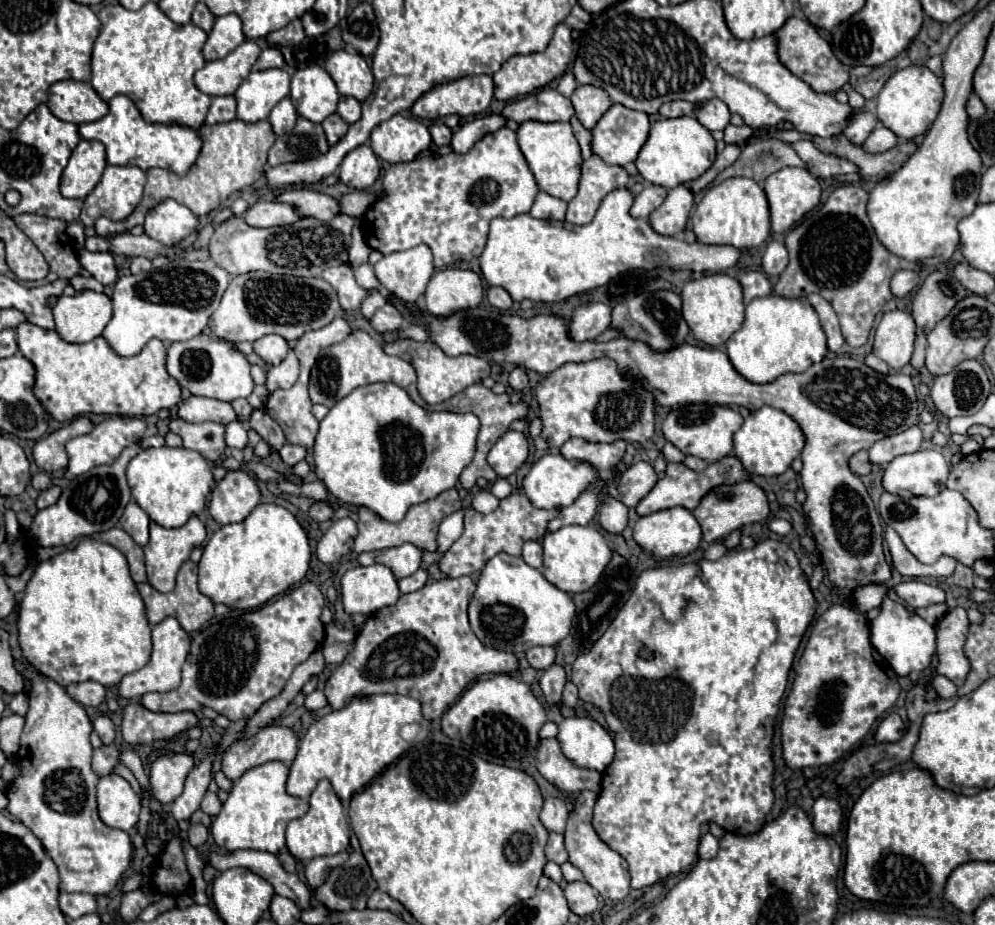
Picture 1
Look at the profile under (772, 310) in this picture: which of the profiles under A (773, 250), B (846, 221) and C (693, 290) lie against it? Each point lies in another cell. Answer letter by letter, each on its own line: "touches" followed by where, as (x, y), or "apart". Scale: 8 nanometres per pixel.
A: apart
B: touches (788, 297)
C: touches (736, 330)

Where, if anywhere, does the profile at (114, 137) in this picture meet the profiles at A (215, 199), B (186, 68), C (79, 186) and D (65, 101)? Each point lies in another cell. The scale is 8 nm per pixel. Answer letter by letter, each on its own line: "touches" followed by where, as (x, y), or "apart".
A: touches (191, 165)
B: touches (145, 119)
C: touches (99, 142)
D: touches (98, 118)

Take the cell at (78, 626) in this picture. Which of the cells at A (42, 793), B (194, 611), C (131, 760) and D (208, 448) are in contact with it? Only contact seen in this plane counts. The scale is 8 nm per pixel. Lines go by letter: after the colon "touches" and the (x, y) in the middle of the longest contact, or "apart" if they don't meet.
A: touches (46, 676)
B: touches (144, 607)
C: apart
D: apart

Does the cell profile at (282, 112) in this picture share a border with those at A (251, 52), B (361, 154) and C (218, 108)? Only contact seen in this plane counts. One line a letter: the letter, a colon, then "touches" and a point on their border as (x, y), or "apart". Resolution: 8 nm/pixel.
A: apart
B: apart
C: apart

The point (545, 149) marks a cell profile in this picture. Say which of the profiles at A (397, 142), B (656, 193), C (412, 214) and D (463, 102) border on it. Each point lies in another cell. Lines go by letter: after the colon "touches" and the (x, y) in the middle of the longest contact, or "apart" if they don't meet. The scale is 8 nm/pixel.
A: apart
B: apart
C: touches (526, 161)
D: apart

